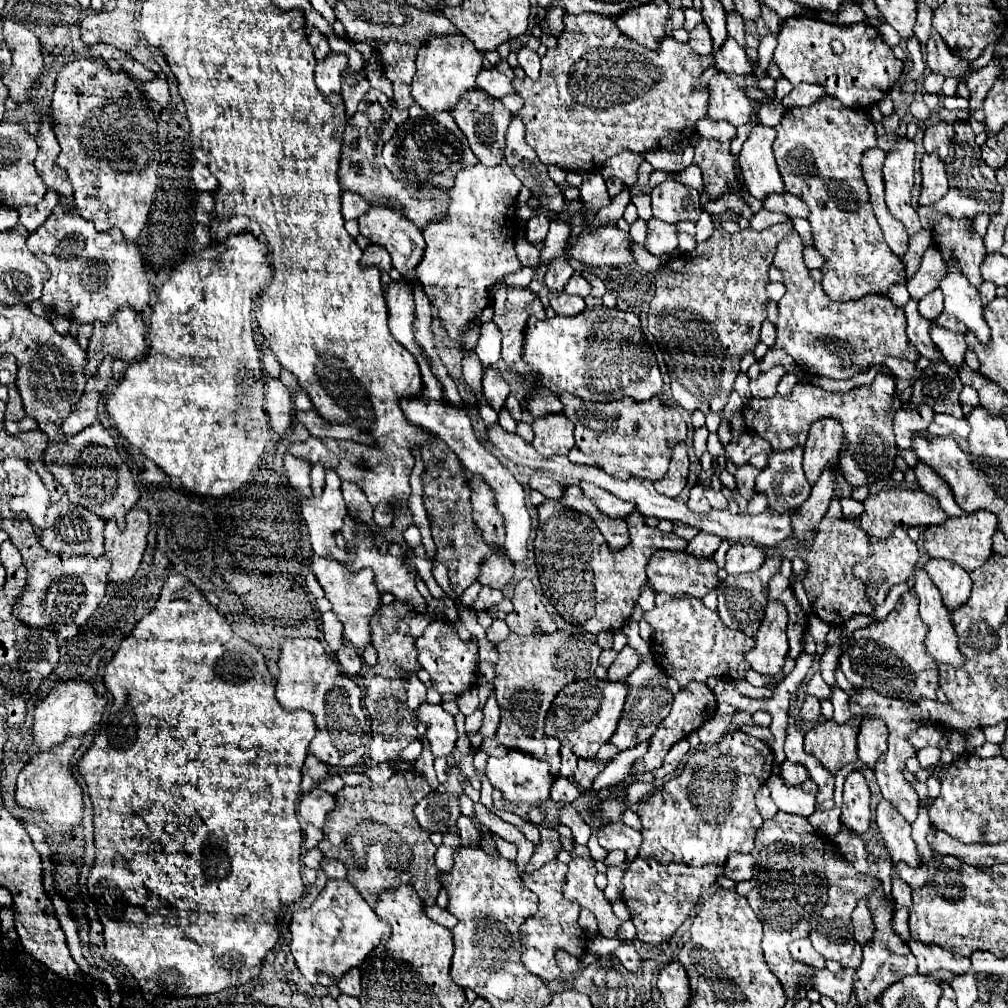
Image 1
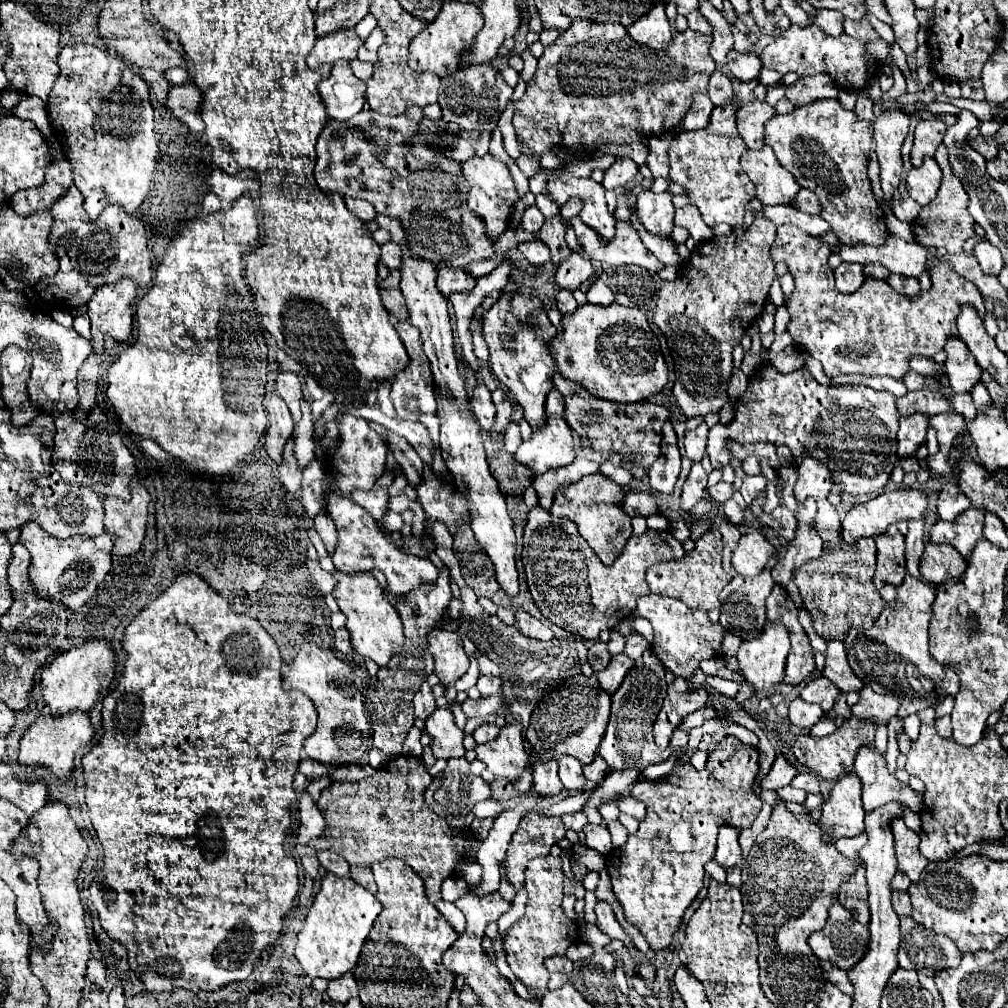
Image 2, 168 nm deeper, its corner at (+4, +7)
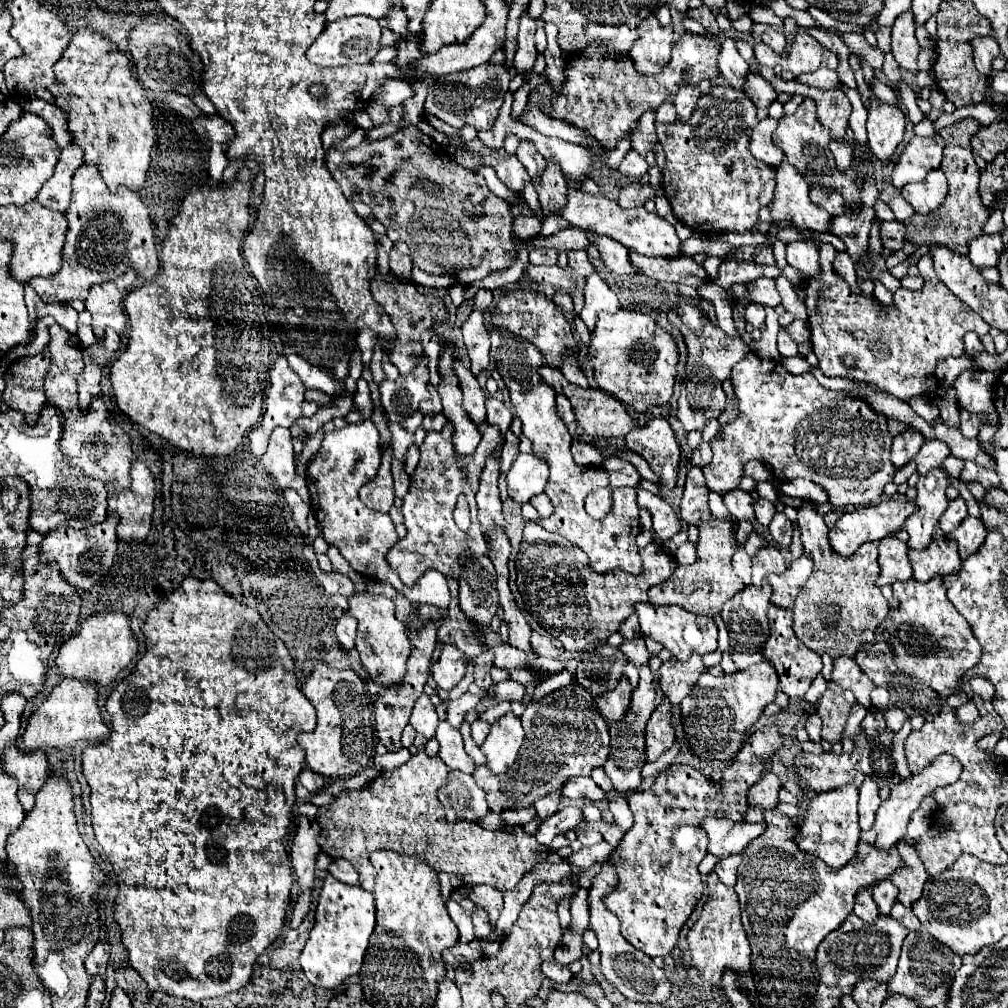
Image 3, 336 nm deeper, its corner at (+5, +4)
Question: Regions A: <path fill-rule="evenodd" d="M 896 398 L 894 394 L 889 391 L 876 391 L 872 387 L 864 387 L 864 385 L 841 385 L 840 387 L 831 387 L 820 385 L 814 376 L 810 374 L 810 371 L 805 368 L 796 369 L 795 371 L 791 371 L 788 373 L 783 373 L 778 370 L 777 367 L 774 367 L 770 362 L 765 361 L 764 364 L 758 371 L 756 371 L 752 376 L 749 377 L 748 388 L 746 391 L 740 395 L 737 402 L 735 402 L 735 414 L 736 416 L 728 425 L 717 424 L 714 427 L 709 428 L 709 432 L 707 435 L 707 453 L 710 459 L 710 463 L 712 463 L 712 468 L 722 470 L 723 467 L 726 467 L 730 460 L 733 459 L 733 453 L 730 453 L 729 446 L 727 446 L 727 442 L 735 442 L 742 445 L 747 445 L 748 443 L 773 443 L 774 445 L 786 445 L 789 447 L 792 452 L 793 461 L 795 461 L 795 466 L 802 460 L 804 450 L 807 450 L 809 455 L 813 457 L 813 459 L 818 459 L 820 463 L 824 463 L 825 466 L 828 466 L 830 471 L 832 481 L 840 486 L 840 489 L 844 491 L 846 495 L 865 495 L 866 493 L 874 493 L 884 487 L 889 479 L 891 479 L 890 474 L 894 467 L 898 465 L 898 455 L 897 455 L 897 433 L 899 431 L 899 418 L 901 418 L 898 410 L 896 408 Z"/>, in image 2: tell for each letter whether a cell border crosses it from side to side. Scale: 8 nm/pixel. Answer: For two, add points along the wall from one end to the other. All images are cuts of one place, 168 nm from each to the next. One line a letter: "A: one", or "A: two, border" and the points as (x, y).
A: one

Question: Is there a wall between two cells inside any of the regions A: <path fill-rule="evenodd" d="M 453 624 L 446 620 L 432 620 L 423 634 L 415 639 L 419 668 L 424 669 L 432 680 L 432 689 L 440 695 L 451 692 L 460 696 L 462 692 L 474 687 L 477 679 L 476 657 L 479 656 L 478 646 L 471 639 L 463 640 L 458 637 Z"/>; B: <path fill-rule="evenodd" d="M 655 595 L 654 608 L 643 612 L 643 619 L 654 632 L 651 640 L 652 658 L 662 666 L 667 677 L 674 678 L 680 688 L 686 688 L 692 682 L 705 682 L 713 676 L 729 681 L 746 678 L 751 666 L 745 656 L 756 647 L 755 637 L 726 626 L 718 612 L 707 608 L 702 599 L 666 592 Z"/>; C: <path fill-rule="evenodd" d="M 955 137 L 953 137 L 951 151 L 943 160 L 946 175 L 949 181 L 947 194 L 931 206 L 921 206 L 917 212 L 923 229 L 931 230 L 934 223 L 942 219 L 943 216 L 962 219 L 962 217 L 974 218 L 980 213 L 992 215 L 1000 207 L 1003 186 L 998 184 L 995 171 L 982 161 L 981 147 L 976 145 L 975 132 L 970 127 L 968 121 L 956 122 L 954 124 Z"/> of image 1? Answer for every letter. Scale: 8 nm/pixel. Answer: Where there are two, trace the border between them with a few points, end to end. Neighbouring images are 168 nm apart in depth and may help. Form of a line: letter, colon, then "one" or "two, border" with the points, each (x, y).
A: one
B: one
C: one

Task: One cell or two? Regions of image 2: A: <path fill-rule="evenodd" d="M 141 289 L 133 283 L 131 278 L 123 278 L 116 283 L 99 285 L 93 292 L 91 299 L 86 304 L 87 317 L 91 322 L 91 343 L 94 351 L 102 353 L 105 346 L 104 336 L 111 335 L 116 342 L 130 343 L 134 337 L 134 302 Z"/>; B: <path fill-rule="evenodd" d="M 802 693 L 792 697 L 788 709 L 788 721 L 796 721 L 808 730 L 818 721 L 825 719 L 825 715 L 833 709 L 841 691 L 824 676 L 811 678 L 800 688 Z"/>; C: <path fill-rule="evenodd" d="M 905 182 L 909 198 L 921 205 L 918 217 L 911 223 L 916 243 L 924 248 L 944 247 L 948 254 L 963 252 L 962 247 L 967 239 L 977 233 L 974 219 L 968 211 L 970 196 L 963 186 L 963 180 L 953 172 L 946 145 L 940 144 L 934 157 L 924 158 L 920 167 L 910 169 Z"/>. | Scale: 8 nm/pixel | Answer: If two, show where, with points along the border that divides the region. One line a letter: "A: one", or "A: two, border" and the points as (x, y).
A: one
B: two, border (797, 696), (804, 701), (814, 702), (825, 714)
C: two, border (933, 157), (942, 176), (935, 197), (927, 204), (921, 206)

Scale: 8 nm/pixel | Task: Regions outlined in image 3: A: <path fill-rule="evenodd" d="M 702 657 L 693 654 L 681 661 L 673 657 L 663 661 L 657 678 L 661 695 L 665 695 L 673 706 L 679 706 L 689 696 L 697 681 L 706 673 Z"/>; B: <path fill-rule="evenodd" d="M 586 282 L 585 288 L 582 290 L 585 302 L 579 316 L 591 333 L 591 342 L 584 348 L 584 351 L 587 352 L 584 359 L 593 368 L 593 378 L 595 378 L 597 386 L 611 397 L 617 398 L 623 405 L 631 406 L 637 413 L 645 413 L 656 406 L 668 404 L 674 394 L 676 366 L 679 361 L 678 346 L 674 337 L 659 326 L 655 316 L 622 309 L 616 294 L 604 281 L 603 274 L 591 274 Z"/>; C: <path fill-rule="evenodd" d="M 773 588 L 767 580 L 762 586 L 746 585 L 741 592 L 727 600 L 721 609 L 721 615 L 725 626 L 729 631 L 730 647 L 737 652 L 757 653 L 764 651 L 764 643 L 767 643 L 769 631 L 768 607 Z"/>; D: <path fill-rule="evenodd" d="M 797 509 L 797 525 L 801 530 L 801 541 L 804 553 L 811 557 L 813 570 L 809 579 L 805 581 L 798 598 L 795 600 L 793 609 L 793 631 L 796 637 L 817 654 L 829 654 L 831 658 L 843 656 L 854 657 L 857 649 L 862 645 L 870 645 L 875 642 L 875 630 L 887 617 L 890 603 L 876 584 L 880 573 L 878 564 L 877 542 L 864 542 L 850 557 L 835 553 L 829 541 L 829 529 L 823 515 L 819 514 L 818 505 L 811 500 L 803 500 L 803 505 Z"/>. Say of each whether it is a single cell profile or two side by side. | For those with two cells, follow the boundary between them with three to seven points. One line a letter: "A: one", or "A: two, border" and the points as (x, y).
A: one
B: two, border (621, 309), (613, 312), (601, 311), (596, 316), (591, 333)
C: one
D: one

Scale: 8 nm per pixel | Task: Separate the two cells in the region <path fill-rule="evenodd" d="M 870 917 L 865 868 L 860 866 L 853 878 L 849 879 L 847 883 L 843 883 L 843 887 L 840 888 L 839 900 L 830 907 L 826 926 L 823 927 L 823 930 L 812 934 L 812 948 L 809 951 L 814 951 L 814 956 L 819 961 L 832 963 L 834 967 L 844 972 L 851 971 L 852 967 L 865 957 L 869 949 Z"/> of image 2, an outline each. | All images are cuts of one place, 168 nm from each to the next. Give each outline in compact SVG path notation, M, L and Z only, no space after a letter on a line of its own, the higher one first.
M863 866L858 867L853 878L849 879L847 883L843 883L838 901L854 917L857 923L868 926L871 914L868 904L867 880Z
M833 903L823 930L812 934L812 948L819 961L832 963L842 971L851 971L869 949L871 935L868 926L857 923L847 909Z

